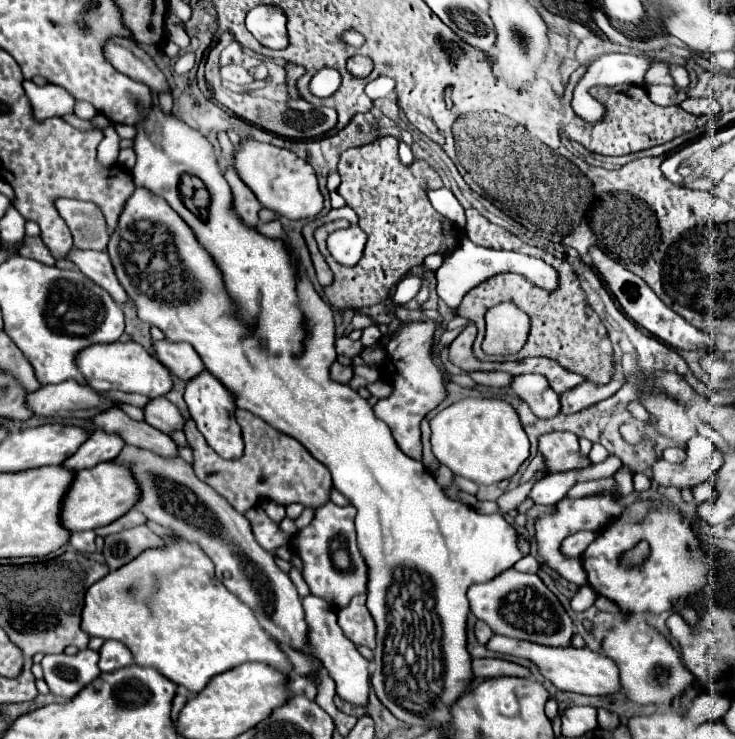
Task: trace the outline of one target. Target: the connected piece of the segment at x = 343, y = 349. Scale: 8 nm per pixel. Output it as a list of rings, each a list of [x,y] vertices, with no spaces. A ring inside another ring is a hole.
[[[344,336],[344,338],[338,338],[336,340],[336,352],[338,354],[342,354],[342,356],[348,356],[348,358],[356,358],[356,356],[362,356],[362,352],[364,352],[364,344],[360,342],[360,340],[350,340],[348,336]]]

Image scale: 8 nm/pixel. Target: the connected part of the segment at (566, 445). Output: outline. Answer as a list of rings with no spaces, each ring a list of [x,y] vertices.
[[[550,432],[538,438],[538,450],[546,458],[546,468],[550,472],[566,472],[572,468],[584,468],[590,462],[584,462],[578,450],[578,438],[572,432]]]

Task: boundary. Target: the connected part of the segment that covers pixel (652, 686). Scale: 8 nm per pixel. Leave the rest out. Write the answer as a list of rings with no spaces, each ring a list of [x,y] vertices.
[[[628,618],[624,624],[616,624],[604,636],[604,654],[610,656],[620,668],[622,690],[638,704],[670,704],[678,694],[694,684],[694,676],[682,666],[678,652],[656,630],[646,626],[642,618]]]

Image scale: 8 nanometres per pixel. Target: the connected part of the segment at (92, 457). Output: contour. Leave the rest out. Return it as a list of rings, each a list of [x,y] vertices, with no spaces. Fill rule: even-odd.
[[[92,432],[88,440],[78,448],[76,454],[64,460],[64,468],[78,472],[84,468],[94,468],[100,462],[112,460],[124,446],[124,440],[120,436],[108,436],[106,432]]]

